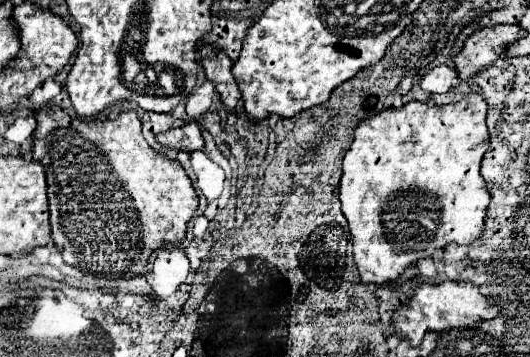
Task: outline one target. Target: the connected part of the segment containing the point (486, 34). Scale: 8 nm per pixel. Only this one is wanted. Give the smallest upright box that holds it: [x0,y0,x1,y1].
[455,27,505,81]

